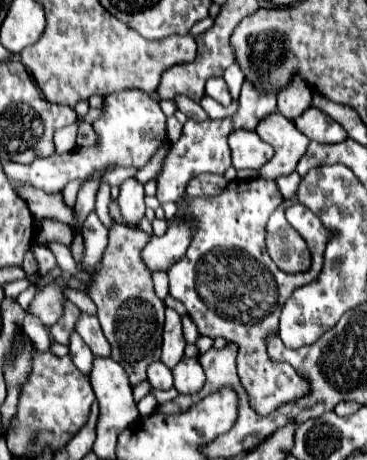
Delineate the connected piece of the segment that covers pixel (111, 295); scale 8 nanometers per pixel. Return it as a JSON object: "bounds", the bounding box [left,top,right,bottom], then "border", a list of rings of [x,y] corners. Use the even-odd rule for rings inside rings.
{"bounds":[87,223,165,387],"border":[[[114,223],[108,232],[103,261],[97,269],[89,271],[93,279],[87,285],[87,295],[97,305],[99,323],[111,345],[111,359],[123,365],[133,387],[147,379],[149,363],[157,361],[161,355],[161,331],[165,319],[165,305],[155,295],[151,273],[141,261],[141,251],[147,243],[147,233]]]}

